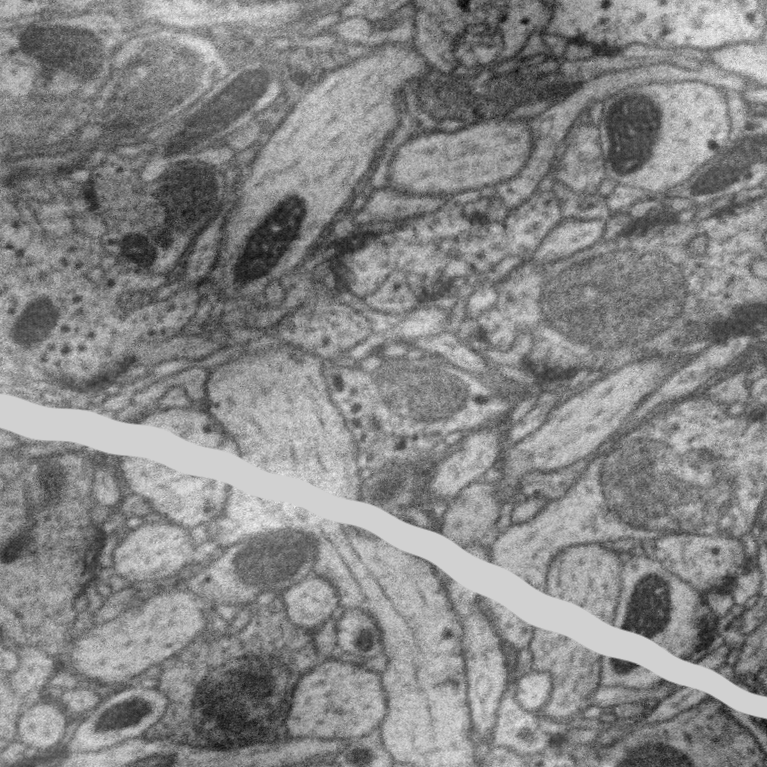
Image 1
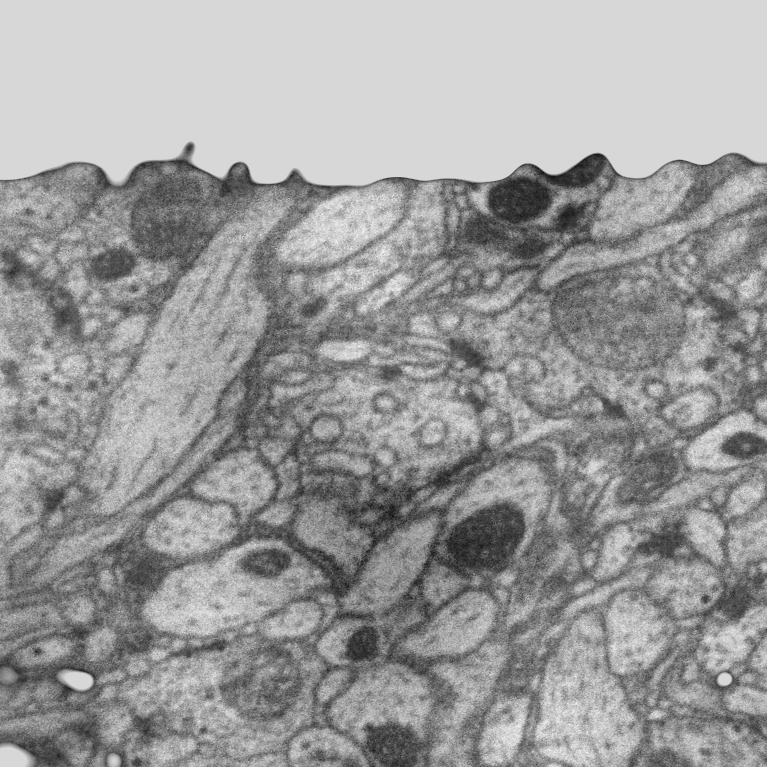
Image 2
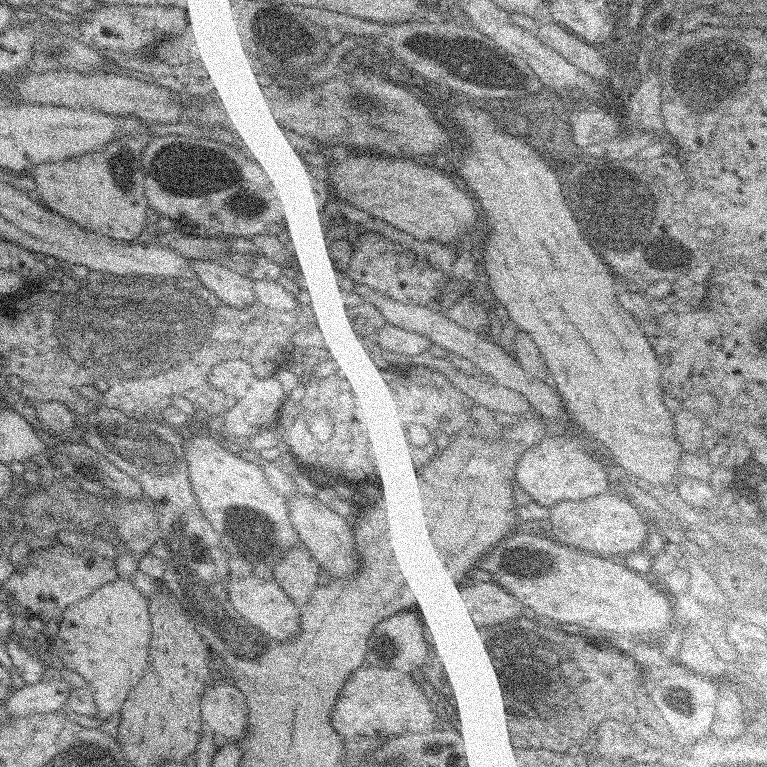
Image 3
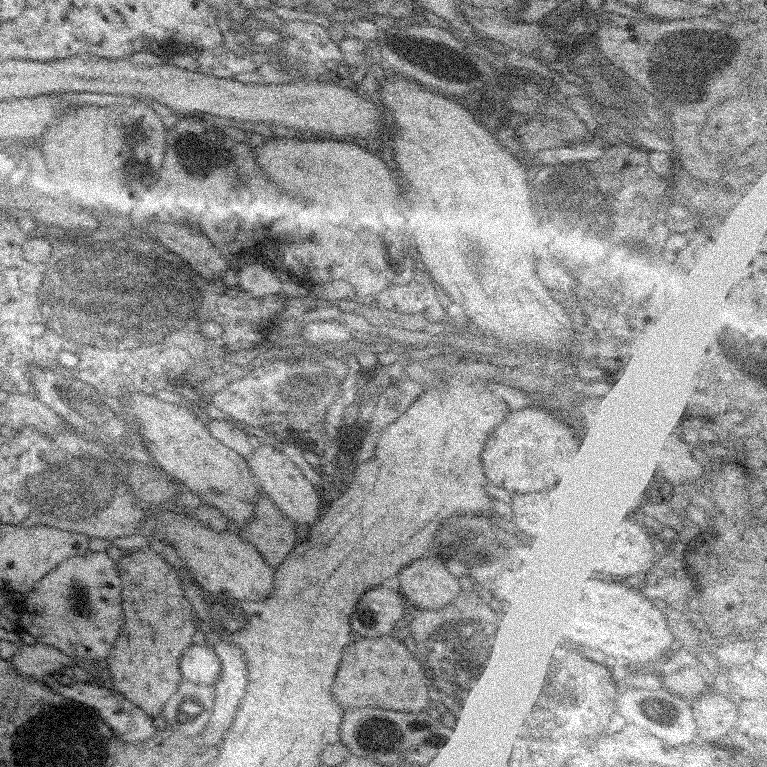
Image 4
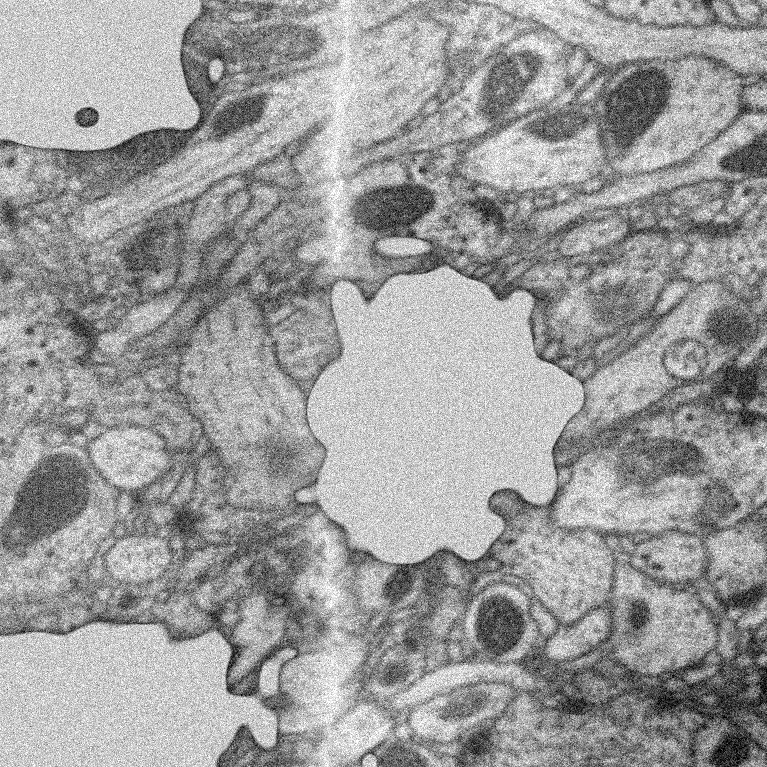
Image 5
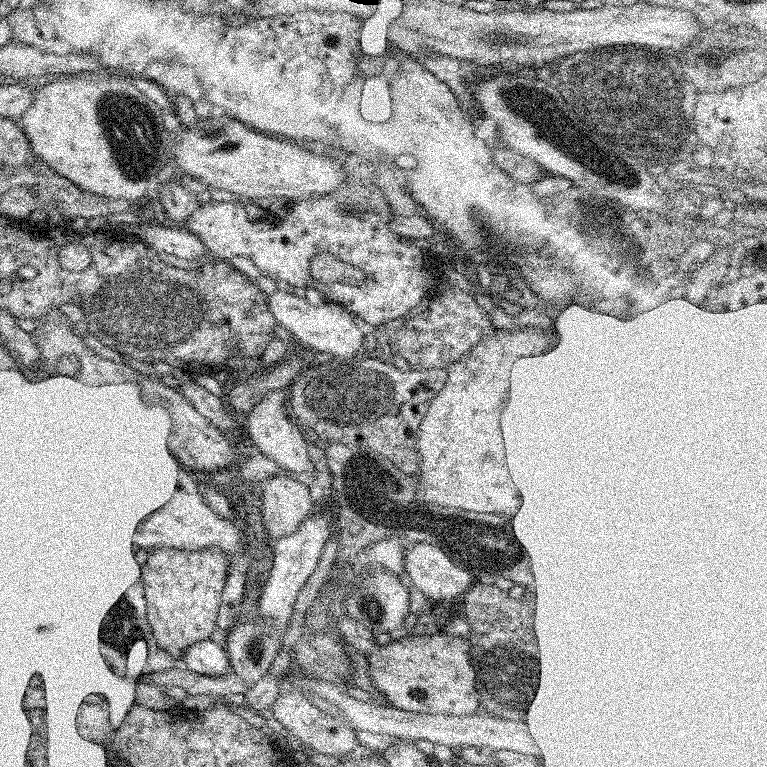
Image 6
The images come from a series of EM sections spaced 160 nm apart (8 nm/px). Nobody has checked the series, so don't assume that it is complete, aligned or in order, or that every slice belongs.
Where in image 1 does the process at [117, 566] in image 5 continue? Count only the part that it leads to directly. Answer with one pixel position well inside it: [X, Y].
[152, 552]

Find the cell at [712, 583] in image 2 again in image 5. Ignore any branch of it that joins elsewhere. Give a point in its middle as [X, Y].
[675, 556]

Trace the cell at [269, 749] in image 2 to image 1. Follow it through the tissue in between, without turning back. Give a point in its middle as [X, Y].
[226, 692]

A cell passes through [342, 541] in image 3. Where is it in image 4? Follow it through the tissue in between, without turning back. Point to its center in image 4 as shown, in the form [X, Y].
[291, 493]

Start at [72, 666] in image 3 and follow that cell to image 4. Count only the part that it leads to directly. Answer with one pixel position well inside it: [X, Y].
[74, 609]

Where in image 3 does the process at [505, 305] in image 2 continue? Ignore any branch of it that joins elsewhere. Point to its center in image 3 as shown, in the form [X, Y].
[233, 291]

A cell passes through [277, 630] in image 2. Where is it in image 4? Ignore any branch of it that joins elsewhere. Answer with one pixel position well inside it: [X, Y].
[426, 584]

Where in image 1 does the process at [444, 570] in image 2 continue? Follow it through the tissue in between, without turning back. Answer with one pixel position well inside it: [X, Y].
[473, 520]

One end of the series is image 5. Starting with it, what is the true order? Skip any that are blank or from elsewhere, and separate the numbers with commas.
5, 6, 1, 4, 3, 2

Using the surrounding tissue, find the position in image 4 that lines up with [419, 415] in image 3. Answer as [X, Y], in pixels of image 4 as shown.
[370, 405]

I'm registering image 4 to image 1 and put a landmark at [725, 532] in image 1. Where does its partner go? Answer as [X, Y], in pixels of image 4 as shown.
[6, 529]

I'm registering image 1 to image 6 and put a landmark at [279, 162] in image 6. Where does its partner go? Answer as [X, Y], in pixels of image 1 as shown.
[485, 148]

